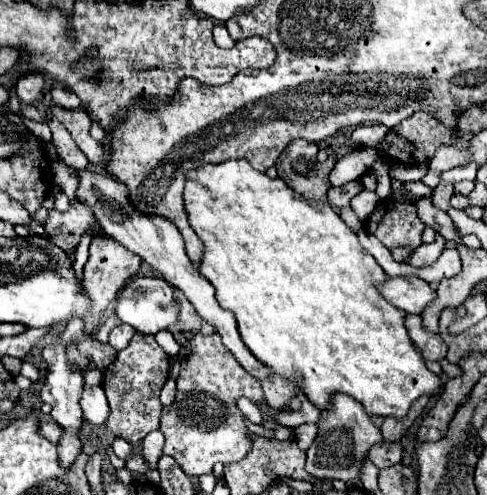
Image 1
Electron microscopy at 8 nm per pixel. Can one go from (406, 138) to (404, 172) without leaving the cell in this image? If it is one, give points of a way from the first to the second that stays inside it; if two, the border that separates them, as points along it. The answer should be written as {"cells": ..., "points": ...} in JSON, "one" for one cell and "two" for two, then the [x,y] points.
{"cells":"two","points":[[398,164],[411,163],[418,164],[419,166],[428,166]]}

